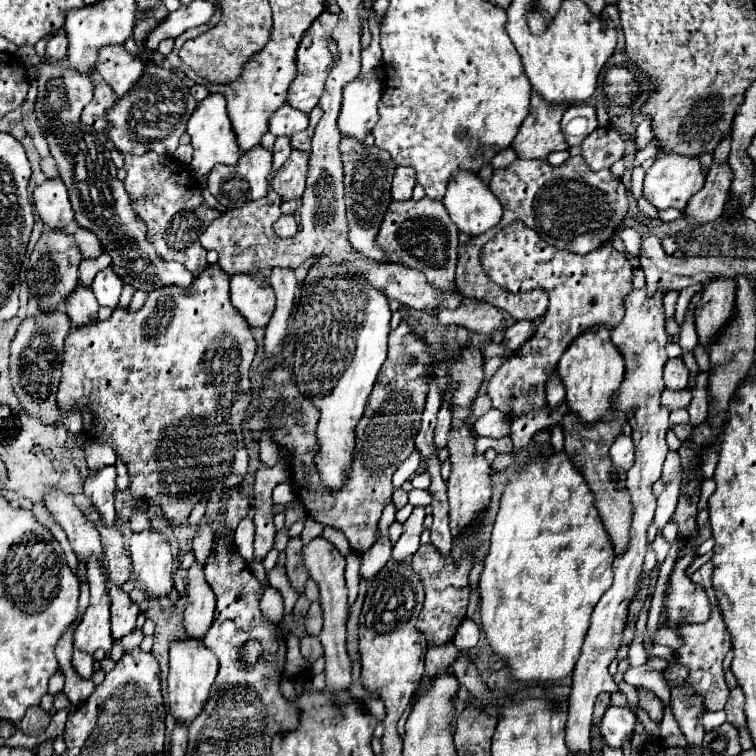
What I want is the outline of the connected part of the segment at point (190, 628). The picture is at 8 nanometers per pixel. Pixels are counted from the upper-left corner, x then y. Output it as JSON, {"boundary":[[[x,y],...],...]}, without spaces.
{"boundary":[[[193,563],[187,577],[187,607],[183,615],[183,625],[189,639],[201,641],[211,629],[215,613],[215,595],[203,575],[203,565]]]}

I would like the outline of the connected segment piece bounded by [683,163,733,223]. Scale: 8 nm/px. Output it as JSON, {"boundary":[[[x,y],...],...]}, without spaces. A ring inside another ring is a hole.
{"boundary":[[[713,163],[707,173],[703,189],[689,199],[683,217],[693,223],[709,223],[721,217],[729,193],[729,183],[733,177],[731,173],[733,171],[729,169],[727,163],[725,165]]]}

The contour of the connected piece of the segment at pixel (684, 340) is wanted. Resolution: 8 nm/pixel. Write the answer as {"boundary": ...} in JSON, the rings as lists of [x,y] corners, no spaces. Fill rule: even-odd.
{"boundary":[[[693,309],[687,311],[685,323],[681,325],[679,345],[681,345],[681,349],[689,349],[689,351],[693,351],[695,345],[697,345],[697,331],[695,331],[695,325],[693,325]]]}

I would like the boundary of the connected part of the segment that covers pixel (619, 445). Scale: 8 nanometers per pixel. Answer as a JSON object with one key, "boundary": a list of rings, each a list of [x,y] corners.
{"boundary":[[[619,435],[613,443],[613,465],[621,467],[623,471],[629,471],[631,465],[635,461],[635,447],[633,447],[633,439]]]}

